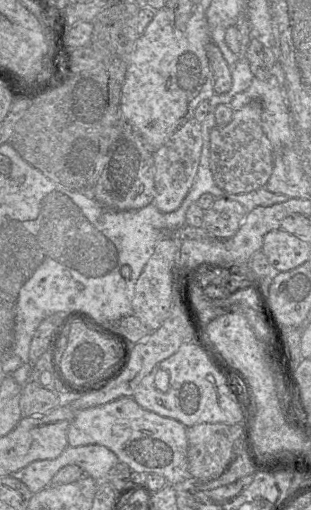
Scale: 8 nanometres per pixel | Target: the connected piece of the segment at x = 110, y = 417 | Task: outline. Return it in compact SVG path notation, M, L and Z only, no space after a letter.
M123 396L103 405L79 411L68 429L68 445L100 444L111 449L121 462L138 474L158 473L171 485L191 477L188 469L187 427L173 418L159 415L140 406L132 396Z

